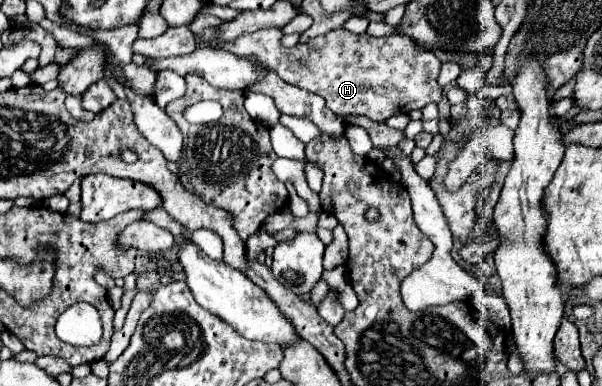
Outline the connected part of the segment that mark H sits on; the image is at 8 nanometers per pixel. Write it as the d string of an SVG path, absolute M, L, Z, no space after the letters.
M260 29L222 45L222 49L238 57L254 55L286 83L324 97L328 109L344 121L352 115L386 121L392 115L422 109L442 99L442 87L438 85L440 59L434 53L416 49L412 39L404 35L370 37L368 33L354 35L346 29L336 29L290 49L280 39L282 29Z

